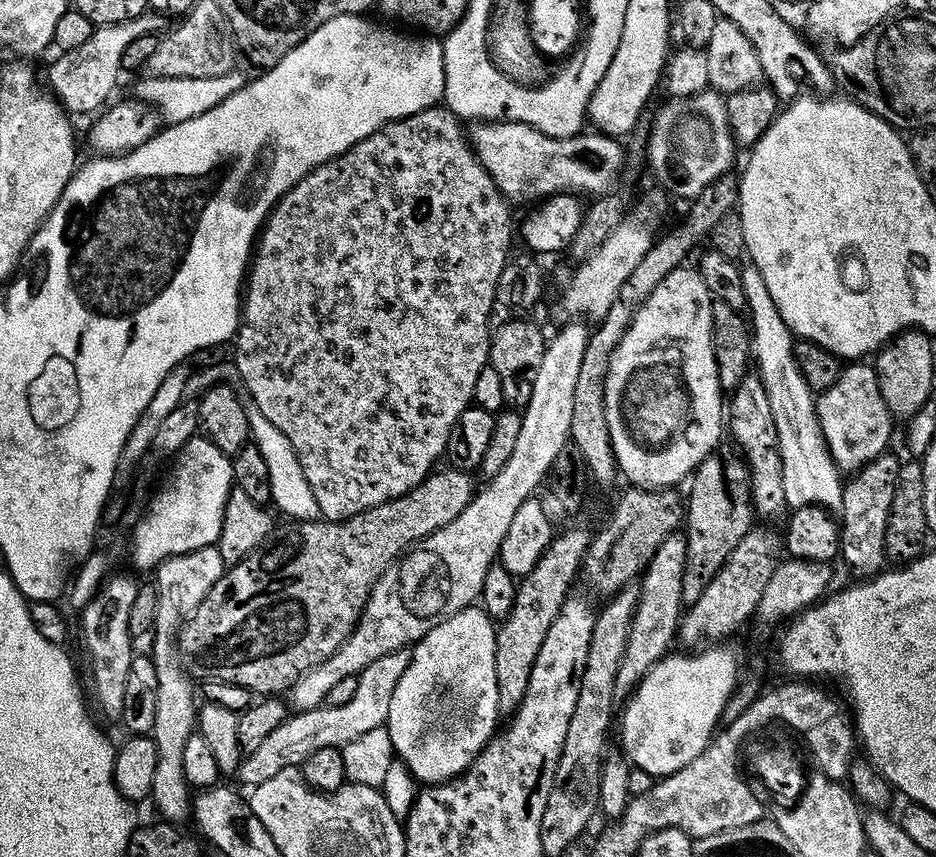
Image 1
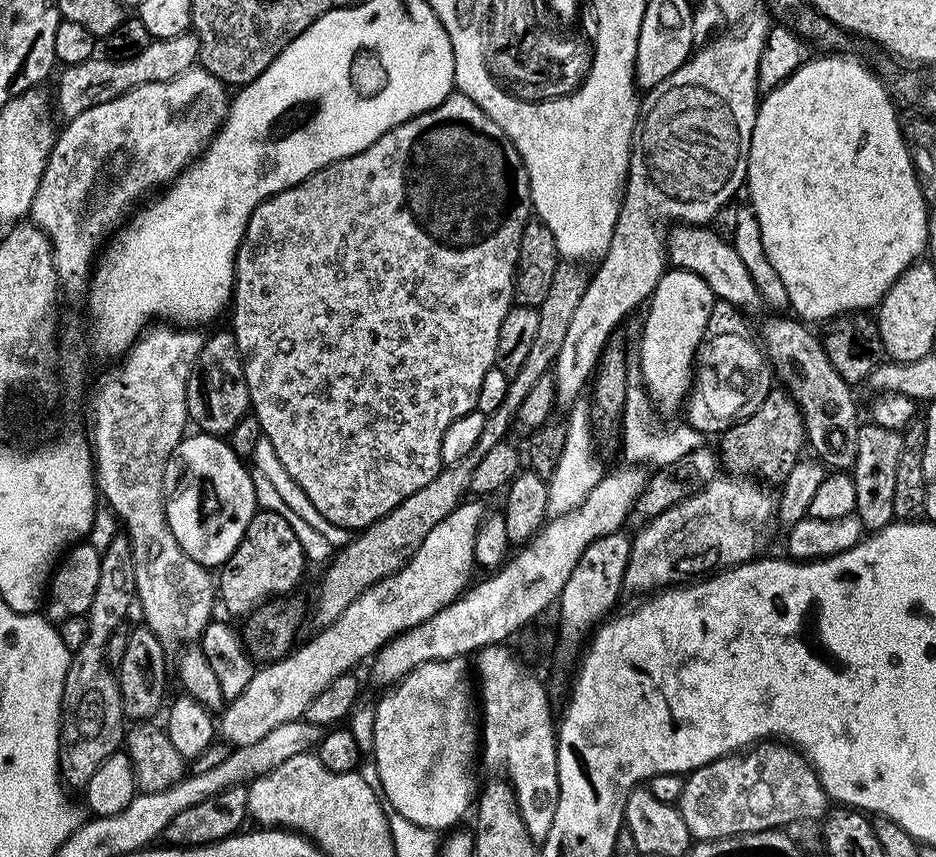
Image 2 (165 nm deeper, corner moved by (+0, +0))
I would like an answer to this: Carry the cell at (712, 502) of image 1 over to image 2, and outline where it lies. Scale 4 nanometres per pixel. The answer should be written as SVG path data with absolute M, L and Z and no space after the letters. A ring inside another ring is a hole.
M787 390L779 391L769 391L764 401L758 406L758 410L754 410L754 414L750 414L746 419L722 432L719 437L721 439L719 451L722 453L723 467L729 473L755 474L757 477L765 476L765 478L760 477L765 481L780 482L788 473L790 461L795 462L801 459L806 448L804 419L799 405L792 398L792 393ZM784 452L788 452L789 460ZM752 472L757 472L757 474Z

